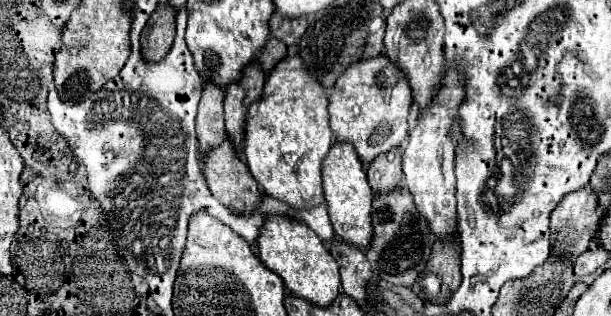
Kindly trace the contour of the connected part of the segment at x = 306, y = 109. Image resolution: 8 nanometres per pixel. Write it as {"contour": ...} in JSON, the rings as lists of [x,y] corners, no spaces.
{"contour":[[[298,54],[286,56],[268,74],[260,100],[250,104],[244,124],[246,164],[260,188],[296,208],[324,202],[322,160],[334,144],[328,124],[328,96],[324,86],[304,68]]]}

